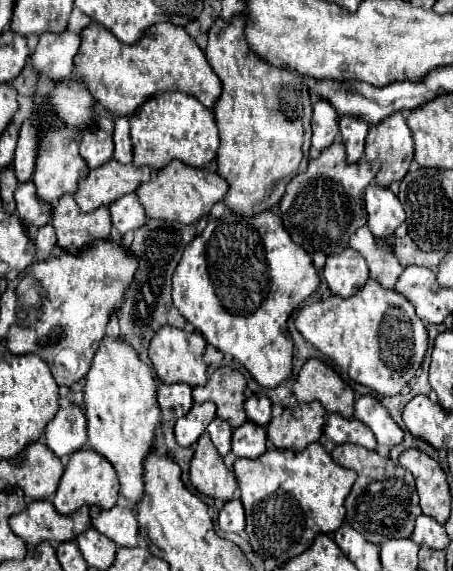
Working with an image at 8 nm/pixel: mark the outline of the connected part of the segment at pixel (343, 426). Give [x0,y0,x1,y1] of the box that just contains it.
[324,414,376,450]

